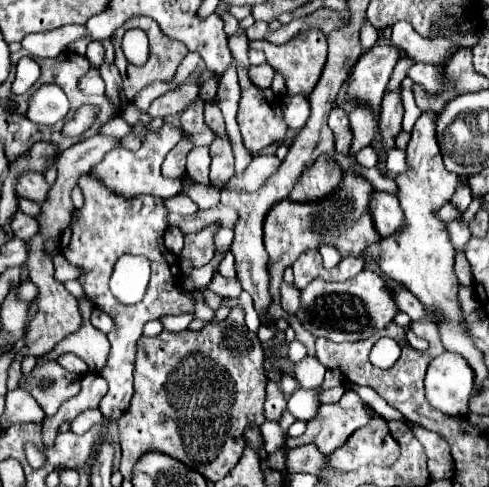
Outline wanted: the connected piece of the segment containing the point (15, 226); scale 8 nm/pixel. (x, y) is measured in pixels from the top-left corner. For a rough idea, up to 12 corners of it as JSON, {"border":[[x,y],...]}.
{"border":[[24,212],[12,218],[12,232],[30,240],[38,232],[38,222]]}

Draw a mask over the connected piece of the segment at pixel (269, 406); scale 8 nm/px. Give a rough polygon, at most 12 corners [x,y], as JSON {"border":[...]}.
{"border":[[266,384],[266,420],[278,422],[286,410],[280,386]]}

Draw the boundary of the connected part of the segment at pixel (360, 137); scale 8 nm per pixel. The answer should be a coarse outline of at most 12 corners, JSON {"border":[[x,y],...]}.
{"border":[[366,104],[350,112],[350,156],[380,140],[378,116]]}

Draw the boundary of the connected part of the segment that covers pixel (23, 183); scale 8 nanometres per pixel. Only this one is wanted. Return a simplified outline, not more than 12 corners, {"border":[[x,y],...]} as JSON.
{"border":[[44,174],[18,176],[16,192],[42,204],[48,194]]}

